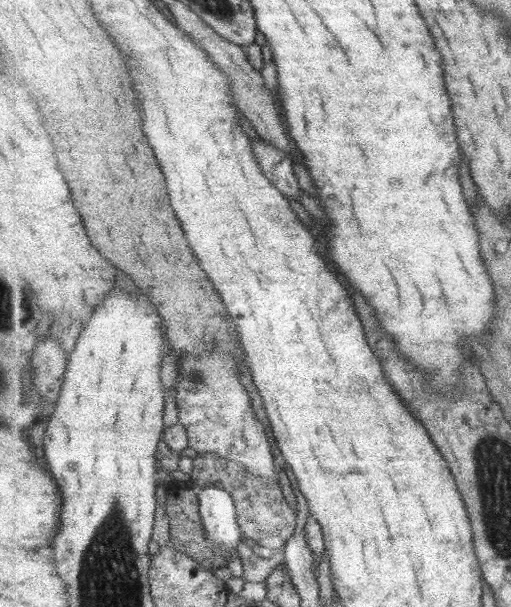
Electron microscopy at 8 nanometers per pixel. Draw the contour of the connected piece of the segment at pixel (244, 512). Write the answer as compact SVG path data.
M200 453L194 458L194 471L189 477L192 485L199 490L208 486L221 486L231 493L236 502L237 520L245 537L251 538L269 549L282 549L297 528L295 510L283 496L279 481L270 481L254 475L240 462L232 461L215 453Z

